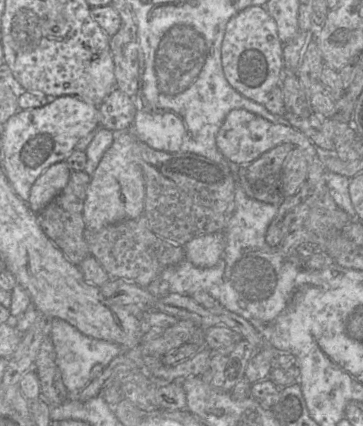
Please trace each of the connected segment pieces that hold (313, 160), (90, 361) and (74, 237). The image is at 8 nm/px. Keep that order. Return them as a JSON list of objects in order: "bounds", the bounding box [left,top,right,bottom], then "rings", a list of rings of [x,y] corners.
[{"bounds":[216,108,327,188],"rings":[[[238,108],[231,110],[227,114],[216,136],[218,149],[231,165],[249,164],[263,153],[287,142],[303,151],[308,164],[307,182],[311,188],[327,186],[327,170],[319,158],[318,148],[304,133],[292,126],[272,123],[260,115]]]},{"bounds":[50,318,123,394],"rings":[[[53,318],[50,338],[56,353],[62,381],[70,394],[77,394],[91,381],[91,369],[96,364],[107,366],[123,349],[115,343],[98,340],[82,334],[74,326],[60,318]]]},{"bounds":[37,171,91,266],"rings":[[[72,171],[65,188],[37,214],[37,220],[43,232],[62,251],[64,256],[76,266],[90,255],[84,237],[86,226],[83,218],[83,206],[90,180],[91,176],[85,171]]]}]

